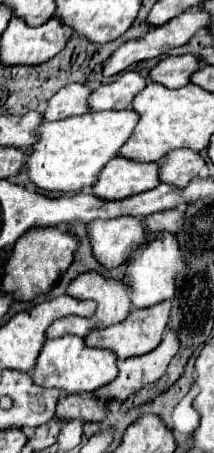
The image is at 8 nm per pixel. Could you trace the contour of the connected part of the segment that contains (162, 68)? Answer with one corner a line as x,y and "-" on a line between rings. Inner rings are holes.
184,54
184,56
170,56
160,60
150,72
148,80
162,84
166,88
180,88
190,82
190,74
198,68
198,56
194,54

